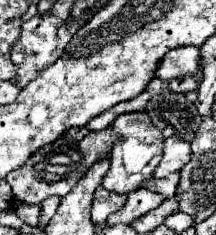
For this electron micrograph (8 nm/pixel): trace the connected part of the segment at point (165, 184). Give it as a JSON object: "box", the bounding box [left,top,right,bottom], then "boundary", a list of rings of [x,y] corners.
{"box":[141,172,179,198],"boundary":[[[173,172],[169,174],[167,178],[147,178],[145,182],[141,182],[141,188],[149,188],[153,192],[159,192],[163,194],[165,198],[173,198],[175,196],[175,188],[177,188],[177,182],[179,182],[179,172]]]}

